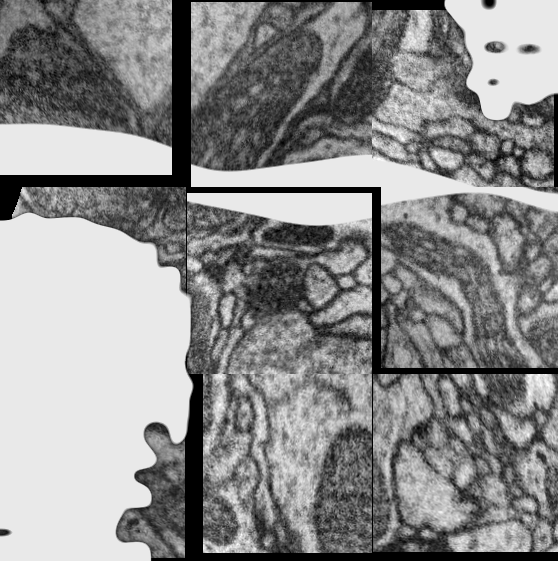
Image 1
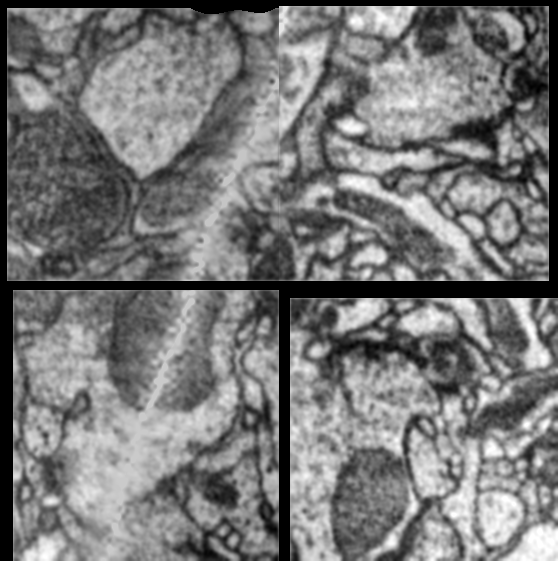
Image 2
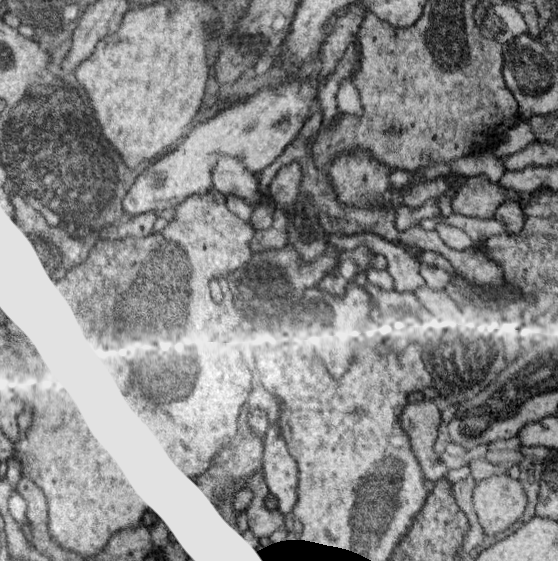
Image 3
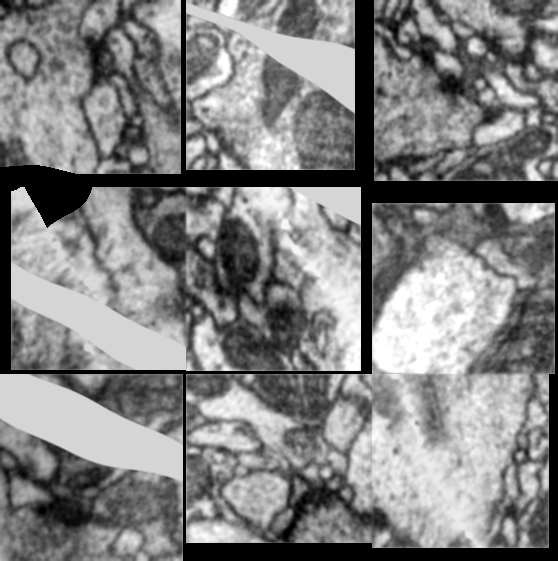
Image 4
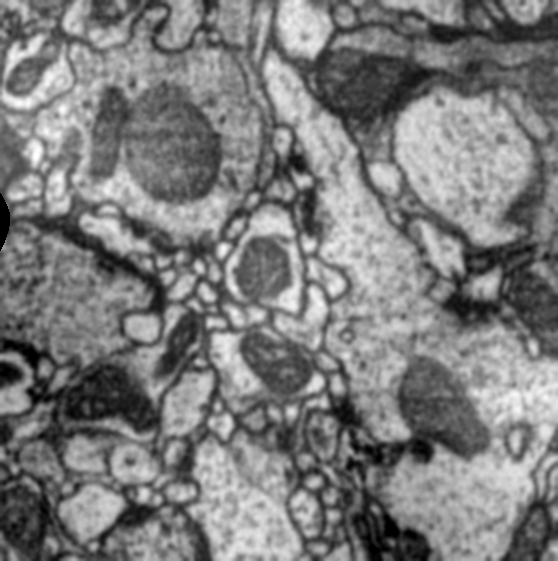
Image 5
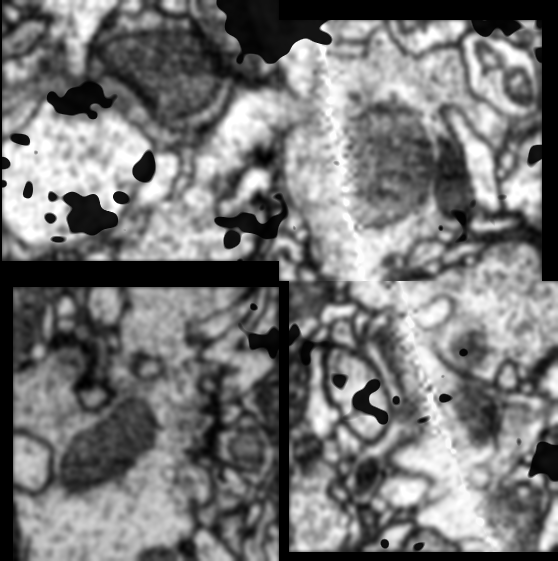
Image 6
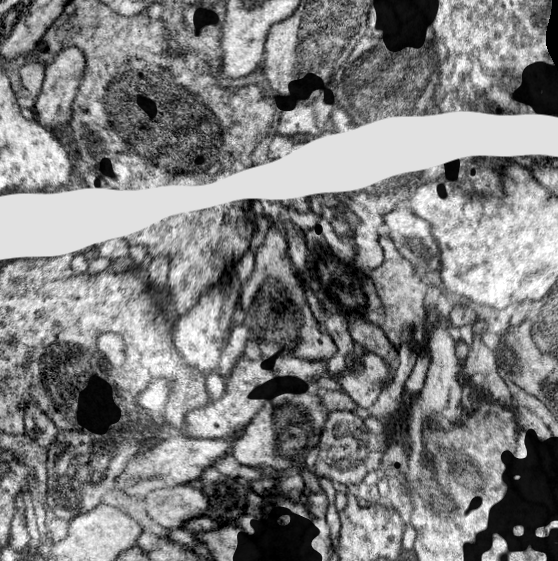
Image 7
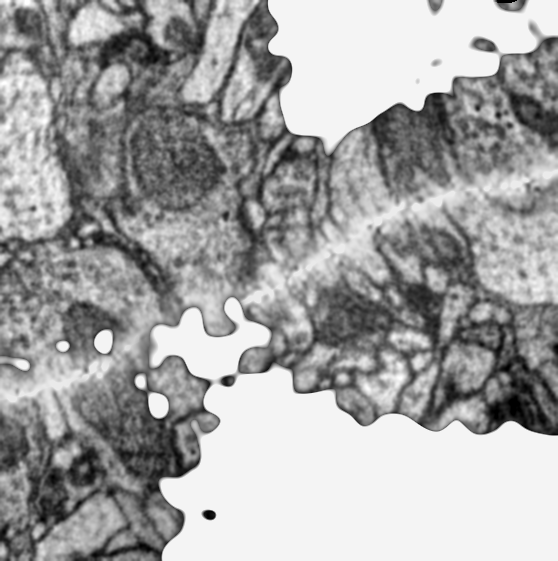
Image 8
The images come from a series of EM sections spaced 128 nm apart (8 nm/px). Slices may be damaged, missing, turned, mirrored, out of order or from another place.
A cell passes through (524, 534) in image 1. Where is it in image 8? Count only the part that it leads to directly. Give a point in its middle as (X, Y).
(77, 537)

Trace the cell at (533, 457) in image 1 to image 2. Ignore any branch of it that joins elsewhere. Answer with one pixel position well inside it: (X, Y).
(557, 478)

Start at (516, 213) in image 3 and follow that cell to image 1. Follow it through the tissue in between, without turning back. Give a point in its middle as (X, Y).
(507, 234)

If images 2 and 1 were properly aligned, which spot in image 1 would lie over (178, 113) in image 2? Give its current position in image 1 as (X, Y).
(166, 52)

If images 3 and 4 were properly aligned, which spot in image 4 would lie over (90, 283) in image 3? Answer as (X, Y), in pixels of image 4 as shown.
(75, 530)

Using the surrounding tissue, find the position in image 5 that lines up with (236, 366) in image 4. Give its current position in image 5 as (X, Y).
(248, 355)

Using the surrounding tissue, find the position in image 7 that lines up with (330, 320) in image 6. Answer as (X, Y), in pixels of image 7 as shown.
(239, 352)

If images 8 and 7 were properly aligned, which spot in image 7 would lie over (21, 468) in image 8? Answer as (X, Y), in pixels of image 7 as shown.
(28, 484)

